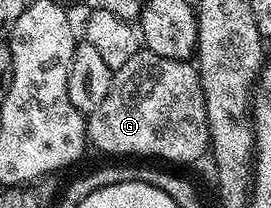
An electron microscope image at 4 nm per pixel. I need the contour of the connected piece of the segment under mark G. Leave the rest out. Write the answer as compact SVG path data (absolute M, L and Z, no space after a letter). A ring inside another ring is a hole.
M139 50L135 58L130 58L127 66L116 69L111 82L111 90L107 90L107 98L95 106L95 110L87 116L87 140L101 152L110 152L113 158L149 158L145 156L158 156L161 160L174 160L177 164L189 164L192 160L197 160L201 155L208 153L211 148L209 139L209 123L207 122L207 106L203 98L203 86L197 73L196 67L189 60L176 60L175 58L159 58L159 54L148 50Z

